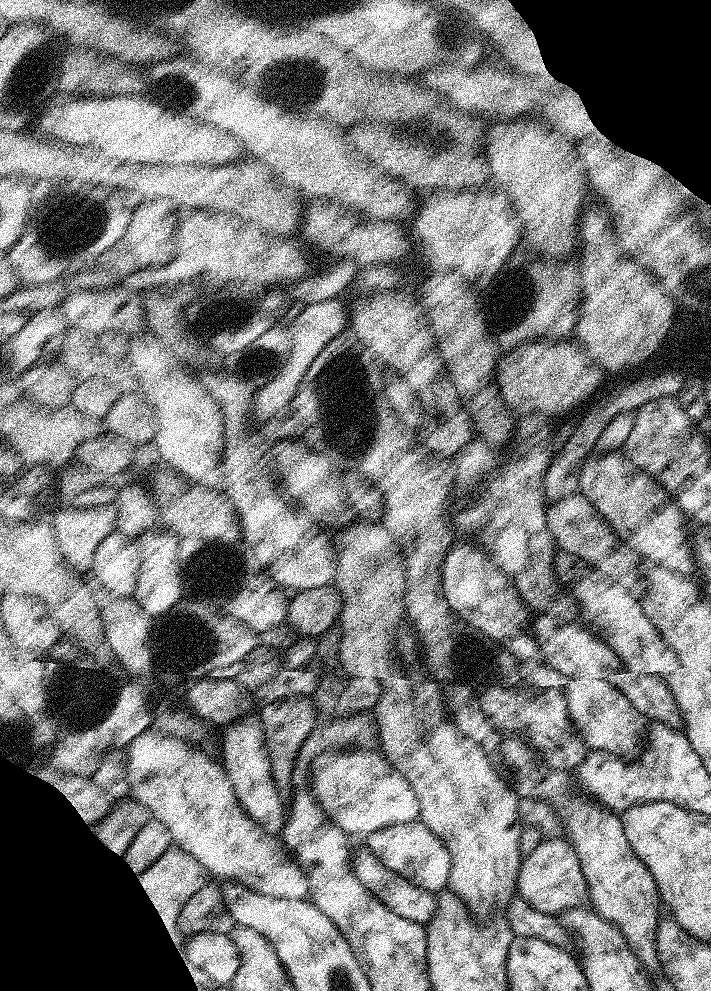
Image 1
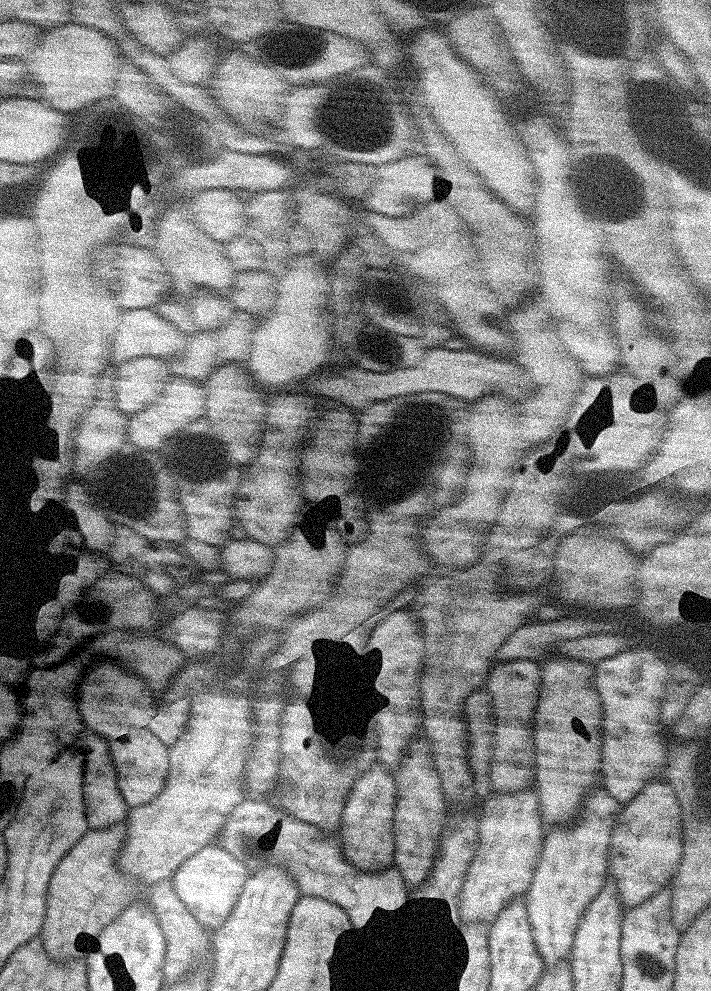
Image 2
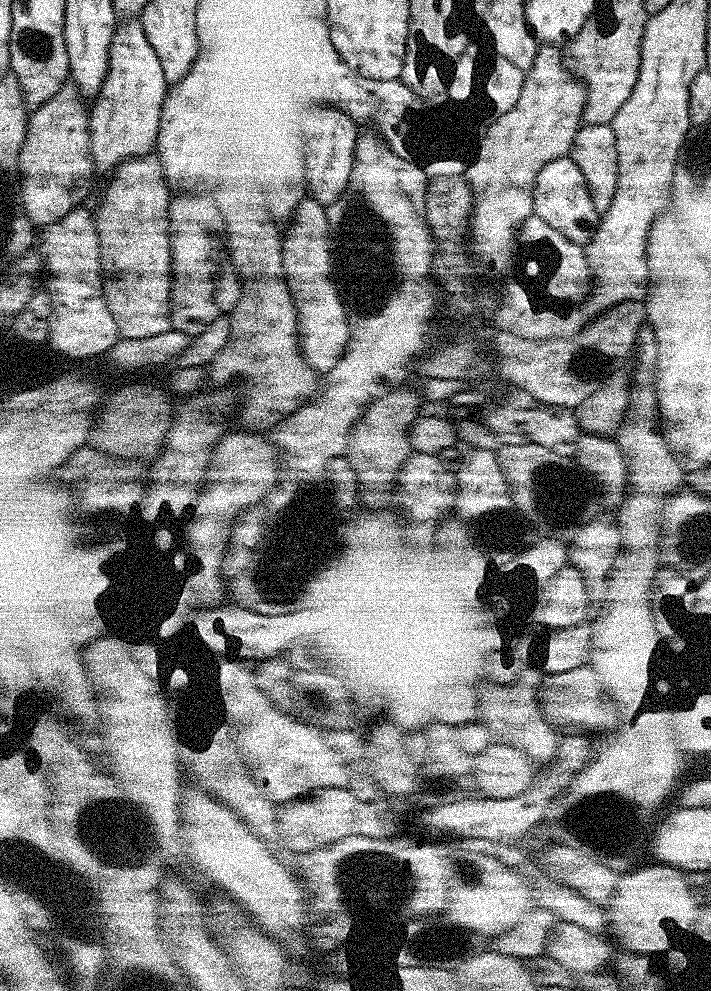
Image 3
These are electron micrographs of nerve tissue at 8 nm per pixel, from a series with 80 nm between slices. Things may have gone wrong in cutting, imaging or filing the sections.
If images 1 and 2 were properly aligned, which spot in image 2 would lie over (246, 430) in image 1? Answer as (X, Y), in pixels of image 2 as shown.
(323, 390)

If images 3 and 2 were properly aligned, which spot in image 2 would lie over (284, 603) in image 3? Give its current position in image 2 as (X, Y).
(420, 403)

